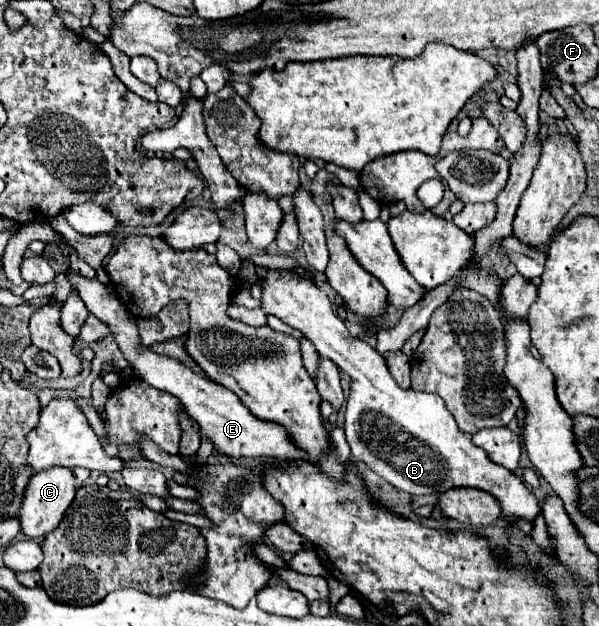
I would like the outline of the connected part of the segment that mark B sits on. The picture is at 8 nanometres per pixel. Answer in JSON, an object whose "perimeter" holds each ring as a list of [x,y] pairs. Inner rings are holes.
{"perimeter":[[[270,270],[268,278],[264,280],[264,294],[262,294],[262,308],[266,314],[274,314],[280,320],[284,320],[288,326],[300,330],[304,336],[308,336],[318,350],[320,356],[330,358],[342,372],[346,372],[352,378],[352,388],[346,404],[346,420],[344,420],[344,430],[346,430],[346,440],[350,444],[352,456],[356,460],[366,462],[376,474],[380,474],[384,480],[388,480],[392,486],[408,492],[408,494],[442,494],[452,488],[478,488],[486,490],[492,496],[498,498],[502,506],[502,518],[526,518],[534,520],[536,514],[540,512],[538,502],[530,488],[524,486],[524,482],[514,476],[510,470],[502,468],[500,464],[494,464],[482,448],[472,444],[472,436],[464,434],[458,430],[454,416],[448,412],[446,404],[440,400],[438,394],[426,394],[418,392],[414,388],[400,388],[398,382],[390,376],[390,370],[384,362],[384,358],[364,340],[350,336],[348,328],[344,322],[338,318],[334,312],[334,306],[328,298],[326,292],[318,290],[312,282],[300,280],[292,276],[290,272],[284,270]]]}

